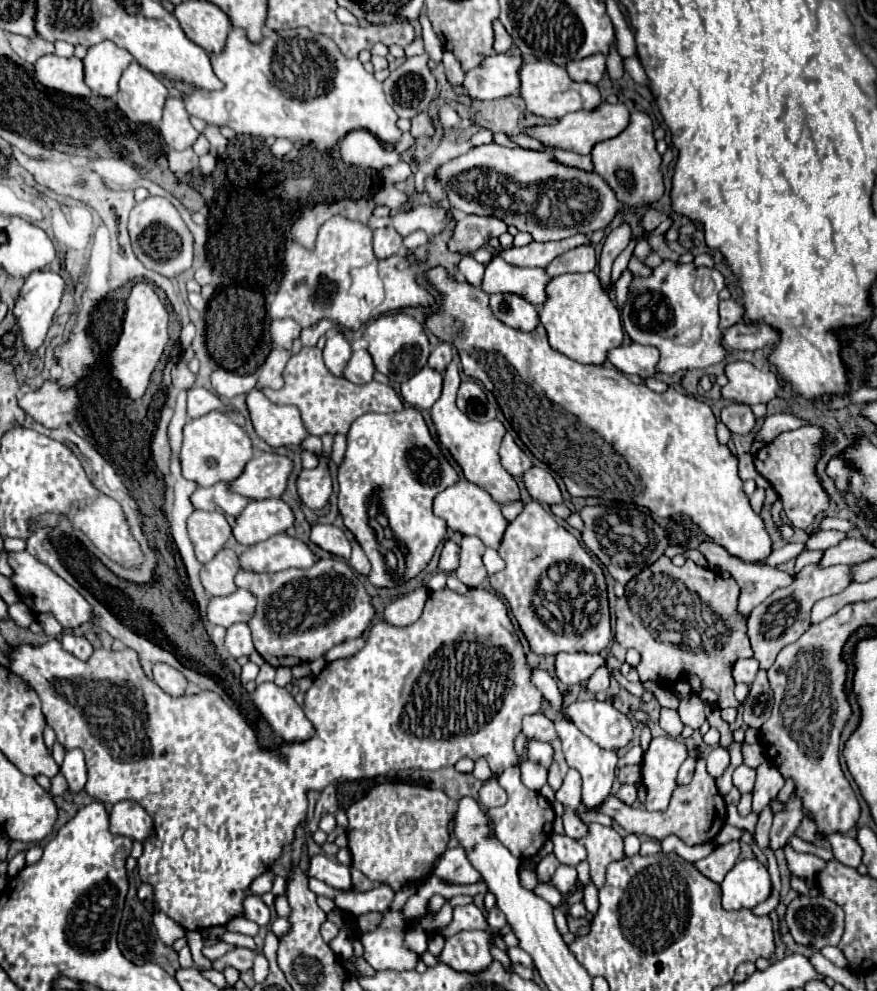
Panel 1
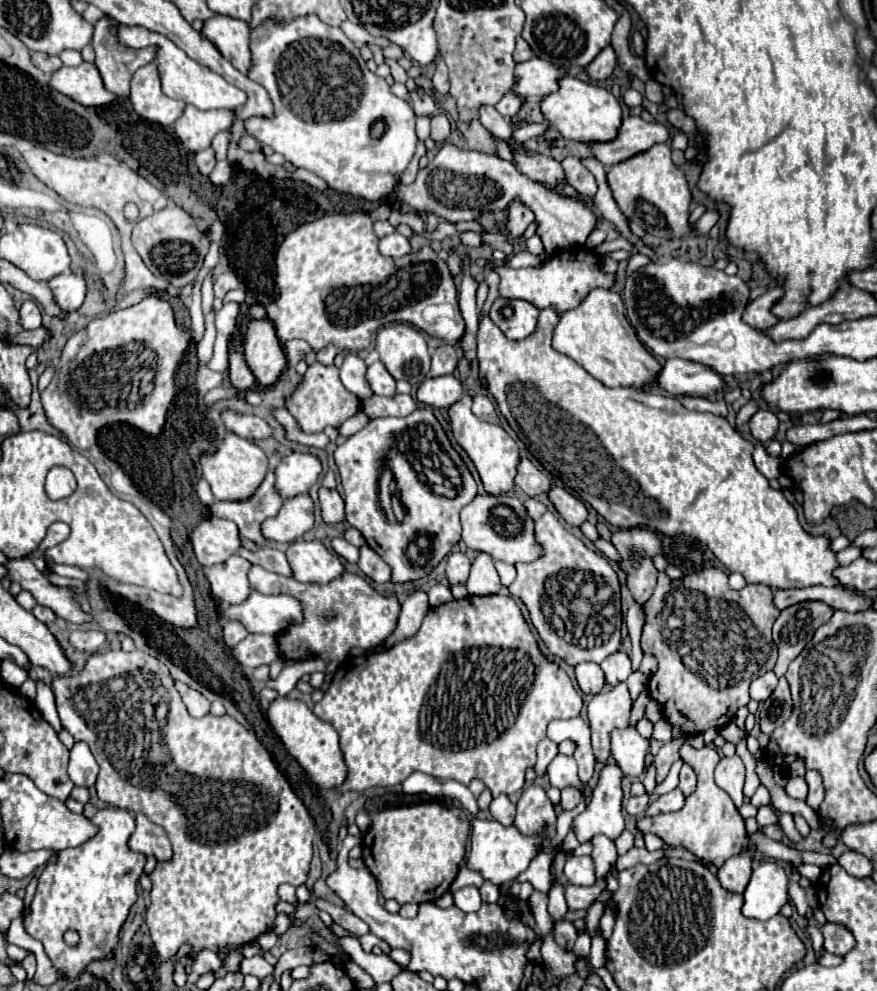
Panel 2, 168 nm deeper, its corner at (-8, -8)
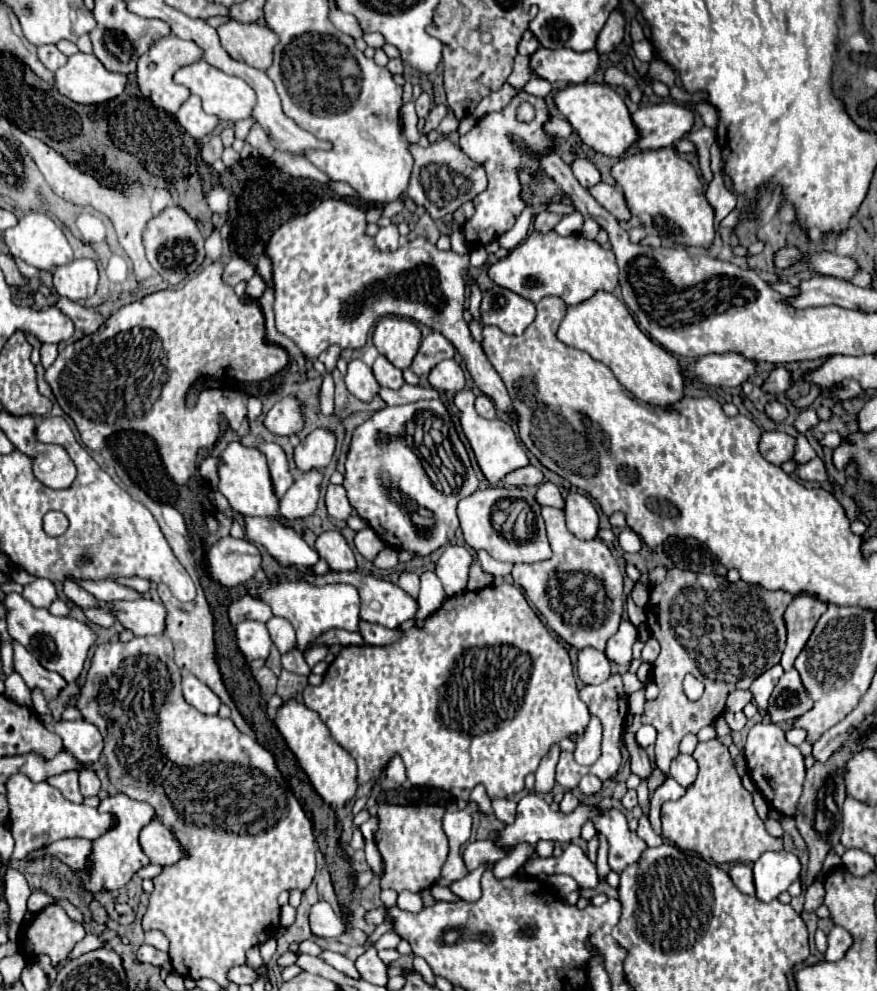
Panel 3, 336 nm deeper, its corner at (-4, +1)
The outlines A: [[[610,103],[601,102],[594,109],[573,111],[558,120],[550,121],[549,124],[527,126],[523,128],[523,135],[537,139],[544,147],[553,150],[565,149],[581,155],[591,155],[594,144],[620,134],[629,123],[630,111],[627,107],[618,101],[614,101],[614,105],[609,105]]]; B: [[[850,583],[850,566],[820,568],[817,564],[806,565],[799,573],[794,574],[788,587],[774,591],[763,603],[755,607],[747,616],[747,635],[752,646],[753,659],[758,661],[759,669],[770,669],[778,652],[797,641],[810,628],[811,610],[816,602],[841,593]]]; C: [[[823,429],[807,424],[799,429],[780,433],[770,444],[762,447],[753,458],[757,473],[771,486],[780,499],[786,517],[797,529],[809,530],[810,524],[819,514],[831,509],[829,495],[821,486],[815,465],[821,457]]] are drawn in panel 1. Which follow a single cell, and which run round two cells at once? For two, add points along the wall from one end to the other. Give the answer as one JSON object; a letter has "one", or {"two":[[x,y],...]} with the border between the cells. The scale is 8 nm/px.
{"A":"one","B":"one","C":"one"}

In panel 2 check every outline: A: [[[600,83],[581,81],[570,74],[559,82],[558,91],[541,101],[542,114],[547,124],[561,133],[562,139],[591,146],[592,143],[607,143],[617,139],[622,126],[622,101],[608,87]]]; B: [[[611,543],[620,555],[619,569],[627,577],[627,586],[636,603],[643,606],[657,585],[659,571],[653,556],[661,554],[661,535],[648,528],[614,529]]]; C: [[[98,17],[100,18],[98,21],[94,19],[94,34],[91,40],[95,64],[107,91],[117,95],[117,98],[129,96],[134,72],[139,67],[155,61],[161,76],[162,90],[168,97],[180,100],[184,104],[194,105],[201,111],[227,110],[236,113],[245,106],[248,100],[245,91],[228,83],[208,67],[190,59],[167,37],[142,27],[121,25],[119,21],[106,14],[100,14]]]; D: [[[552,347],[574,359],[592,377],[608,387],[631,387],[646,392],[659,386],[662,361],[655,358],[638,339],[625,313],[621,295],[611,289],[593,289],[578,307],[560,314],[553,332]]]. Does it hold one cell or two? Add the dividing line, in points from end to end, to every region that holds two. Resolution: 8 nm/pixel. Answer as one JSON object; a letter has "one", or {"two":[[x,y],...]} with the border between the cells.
{"A":"one","B":"one","C":{"two":[[120,24],[117,32],[120,41],[133,48],[155,45],[157,47],[155,60]]},"D":"one"}

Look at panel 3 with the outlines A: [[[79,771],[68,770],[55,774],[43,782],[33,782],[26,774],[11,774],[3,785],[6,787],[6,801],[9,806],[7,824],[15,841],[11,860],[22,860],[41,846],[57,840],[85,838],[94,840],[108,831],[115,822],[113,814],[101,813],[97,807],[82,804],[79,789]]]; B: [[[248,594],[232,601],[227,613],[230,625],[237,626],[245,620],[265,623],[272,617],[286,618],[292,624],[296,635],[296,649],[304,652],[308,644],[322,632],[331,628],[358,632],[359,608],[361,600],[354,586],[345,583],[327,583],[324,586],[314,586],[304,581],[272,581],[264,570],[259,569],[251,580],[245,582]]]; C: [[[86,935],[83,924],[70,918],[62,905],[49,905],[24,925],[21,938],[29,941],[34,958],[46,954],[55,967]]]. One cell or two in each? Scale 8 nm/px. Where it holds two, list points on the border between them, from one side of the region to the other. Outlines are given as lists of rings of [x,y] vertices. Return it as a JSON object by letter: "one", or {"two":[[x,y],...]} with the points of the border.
{"A":{"two":[[45,782],[53,785],[71,801],[81,803]]},"B":{"two":[[247,595],[263,601],[270,608],[273,616]]},"C":"one"}

